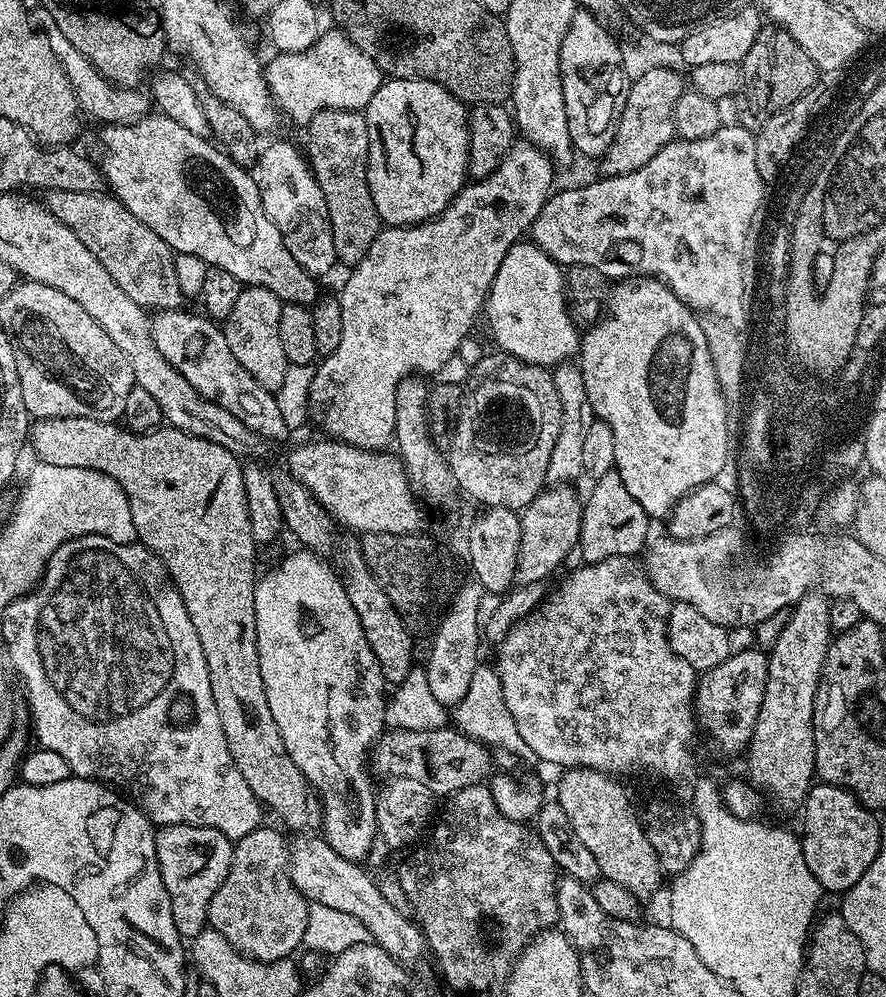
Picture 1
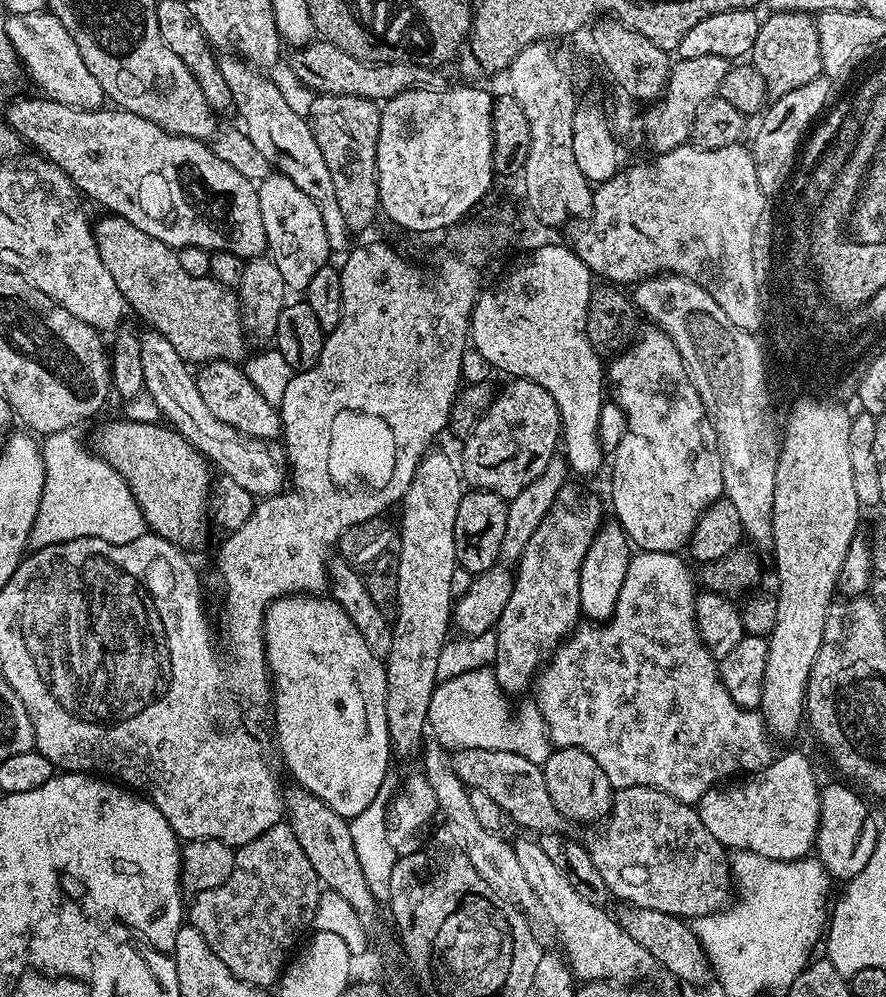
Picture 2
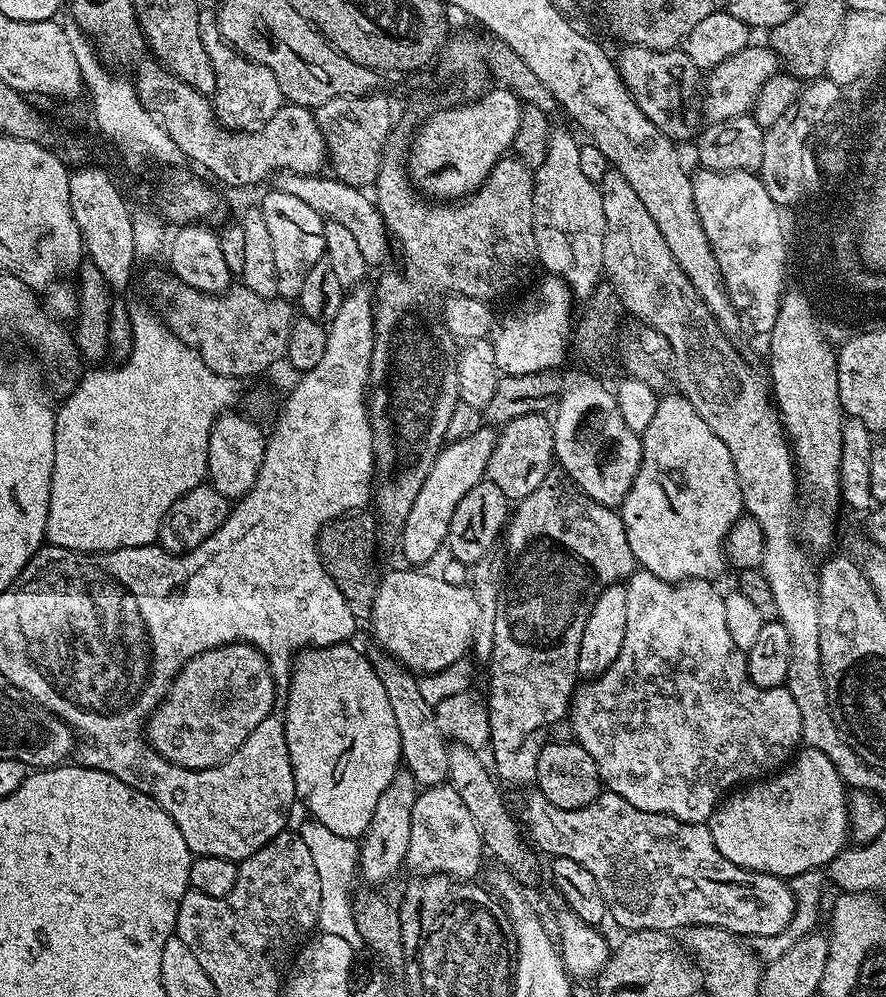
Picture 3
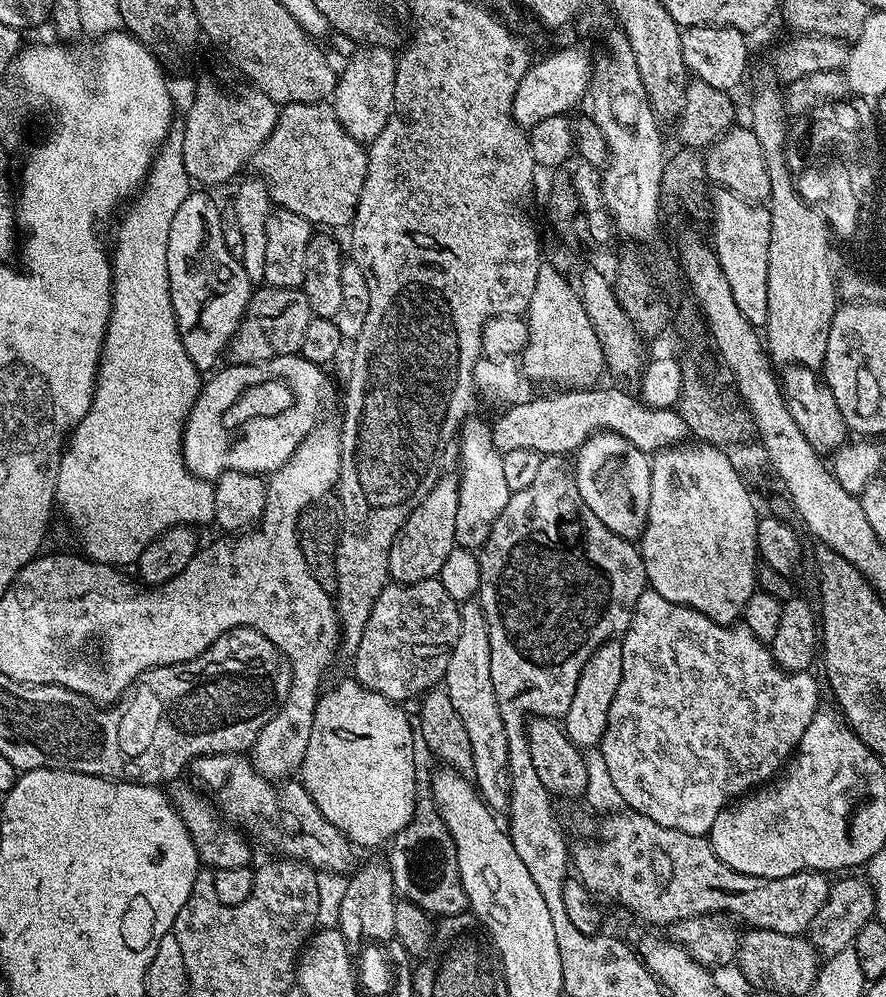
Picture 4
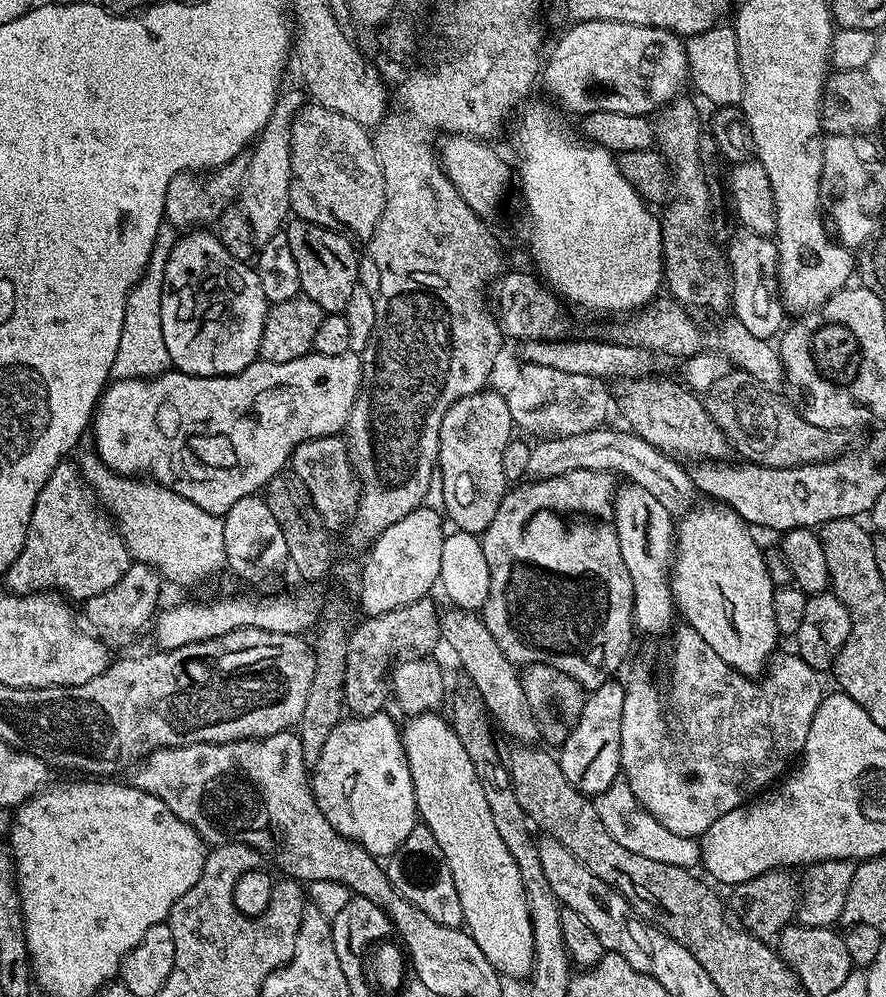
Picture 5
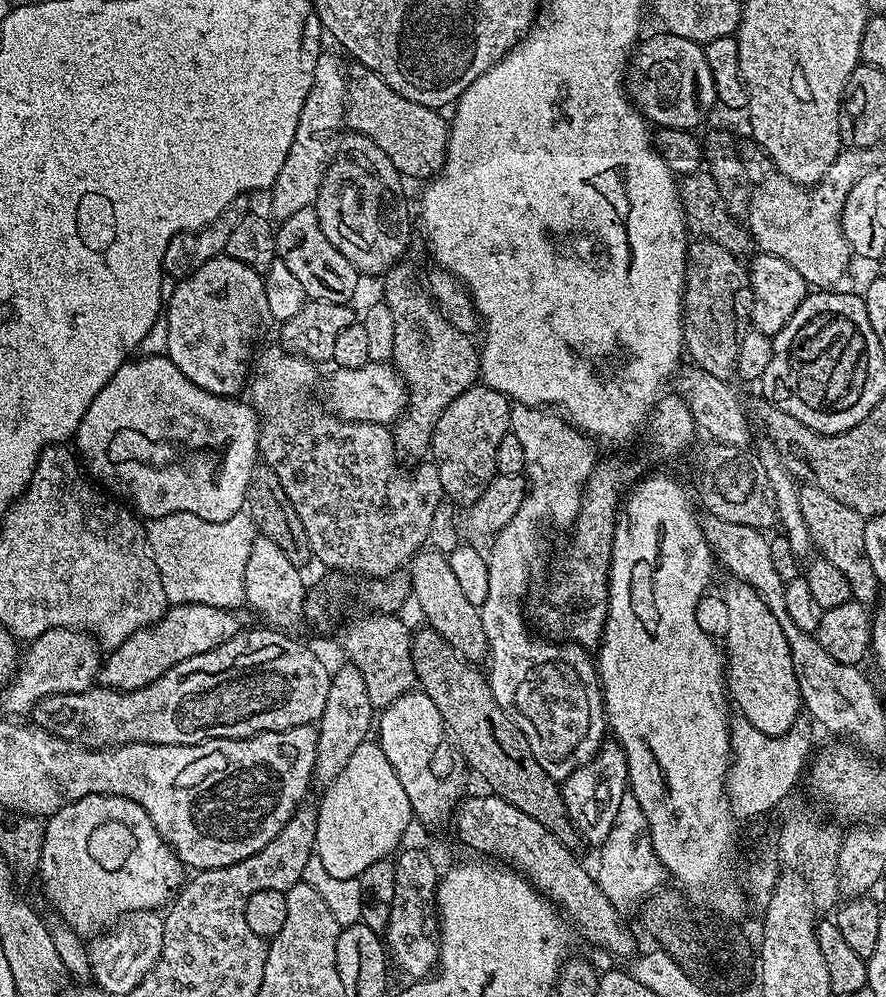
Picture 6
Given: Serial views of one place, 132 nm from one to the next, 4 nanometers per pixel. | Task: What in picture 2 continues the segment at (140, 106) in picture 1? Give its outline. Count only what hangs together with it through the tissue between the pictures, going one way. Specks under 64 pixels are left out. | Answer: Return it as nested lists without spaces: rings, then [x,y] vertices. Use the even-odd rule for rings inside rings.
[[[45,10],[21,16],[9,15],[6,34],[26,76],[28,72],[29,78],[44,91],[41,93],[47,99],[82,110],[95,110],[105,103],[106,97],[102,86],[98,86],[98,78],[86,70],[82,54],[78,54],[78,46],[74,46],[74,38],[70,38],[66,26],[62,26],[62,22],[58,22],[51,12]]]

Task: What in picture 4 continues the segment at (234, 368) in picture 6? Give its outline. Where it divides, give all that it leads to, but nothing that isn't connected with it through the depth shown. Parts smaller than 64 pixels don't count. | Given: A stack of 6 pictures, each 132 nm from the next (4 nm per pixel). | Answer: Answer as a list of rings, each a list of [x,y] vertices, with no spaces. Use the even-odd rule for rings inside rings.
[[[189,191],[186,202],[182,202],[174,214],[174,222],[170,222],[170,242],[166,242],[166,270],[170,274],[170,302],[182,346],[186,346],[186,354],[190,354],[190,362],[194,362],[196,368],[212,370],[221,363],[220,356],[222,360],[232,336],[242,322],[248,303],[252,301],[254,282],[240,265],[239,259],[226,250],[226,242],[222,242],[221,205],[215,204],[204,192],[207,191]]]

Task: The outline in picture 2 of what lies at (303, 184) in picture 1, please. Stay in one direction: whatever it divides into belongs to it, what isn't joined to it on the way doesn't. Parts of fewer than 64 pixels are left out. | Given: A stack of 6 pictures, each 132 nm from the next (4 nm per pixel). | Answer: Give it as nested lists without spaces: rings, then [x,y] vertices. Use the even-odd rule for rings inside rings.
[[[269,174],[259,181],[256,189],[258,206],[262,206],[262,226],[266,241],[267,255],[278,266],[282,274],[285,289],[292,288],[300,294],[307,293],[310,278],[318,274],[329,263],[330,253],[326,240],[326,226],[322,226],[322,217],[318,215],[318,206],[290,182],[290,178],[279,174]]]

